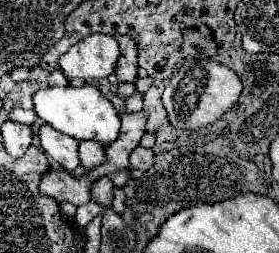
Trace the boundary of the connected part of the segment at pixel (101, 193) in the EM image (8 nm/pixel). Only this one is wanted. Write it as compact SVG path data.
M106 176L98 178L92 186L90 186L90 196L94 202L98 202L102 208L112 208L112 182L108 182Z

